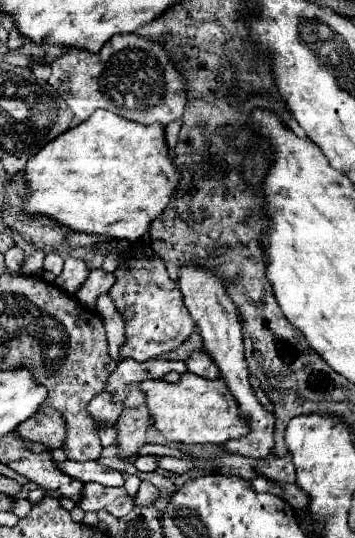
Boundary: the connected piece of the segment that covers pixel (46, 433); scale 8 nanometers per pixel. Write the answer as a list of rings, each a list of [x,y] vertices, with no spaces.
[[[40,408],[26,424],[18,424],[16,434],[24,440],[44,444],[48,450],[56,450],[66,442],[66,420],[54,408]]]

